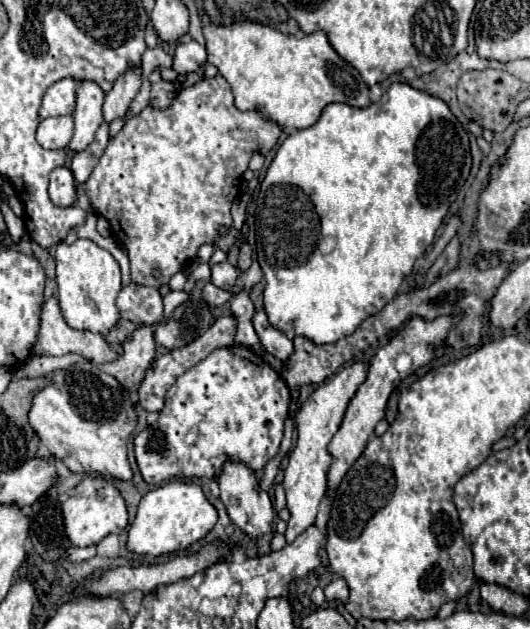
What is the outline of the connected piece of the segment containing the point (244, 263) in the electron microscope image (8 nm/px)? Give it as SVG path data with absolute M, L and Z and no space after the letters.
M242 244L240 246L240 256L238 256L238 266L242 272L246 272L252 264L252 248L248 244Z

